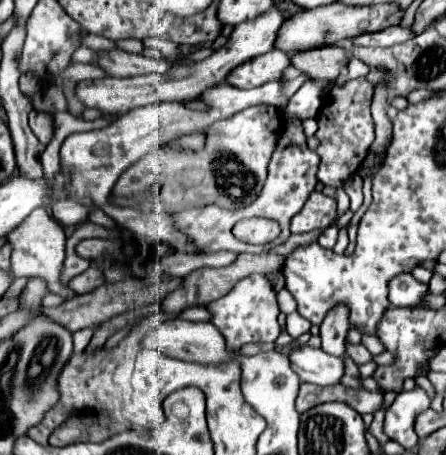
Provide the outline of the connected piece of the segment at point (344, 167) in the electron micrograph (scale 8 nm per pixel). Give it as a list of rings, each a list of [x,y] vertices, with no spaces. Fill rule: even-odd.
[[[356,78],[356,80],[348,80],[346,84],[334,82],[334,86],[330,90],[330,100],[320,108],[320,112],[316,116],[318,130],[314,136],[320,142],[316,148],[316,154],[320,156],[320,166],[318,166],[316,178],[324,186],[336,188],[338,216],[342,216],[344,210],[348,210],[348,206],[350,206],[348,194],[344,192],[344,182],[352,174],[358,172],[360,164],[364,162],[364,158],[374,142],[374,122],[370,116],[372,96],[374,96],[374,86],[368,80]]]

